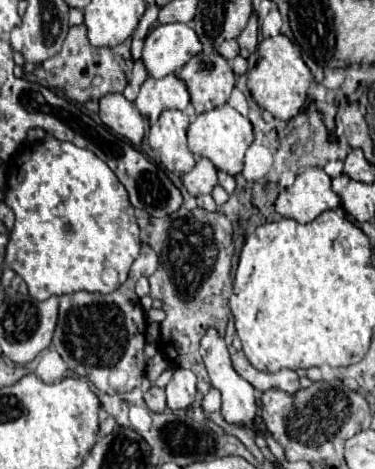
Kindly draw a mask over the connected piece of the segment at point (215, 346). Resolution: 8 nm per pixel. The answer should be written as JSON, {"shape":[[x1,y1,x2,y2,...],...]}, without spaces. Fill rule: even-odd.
{"shape":[[208,329,200,341,200,355,204,359,204,365,208,369,208,375,210,375,210,381,212,381,212,387,216,387,220,393,222,393,222,415,228,423,236,423,236,425,250,425,252,421,260,423,260,427,264,429,262,425,262,419,258,415,258,407,256,407,256,391,254,387,242,379,234,367,232,367,232,361,230,361,230,353,228,353,228,347,224,343,224,339,218,335,216,329]]}

